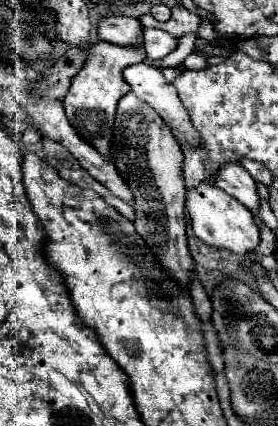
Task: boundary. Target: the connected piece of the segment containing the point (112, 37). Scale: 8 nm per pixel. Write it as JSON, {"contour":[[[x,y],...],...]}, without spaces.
{"contour":[[[104,17],[98,25],[98,35],[102,41],[112,45],[142,49],[142,25],[134,17]]]}

